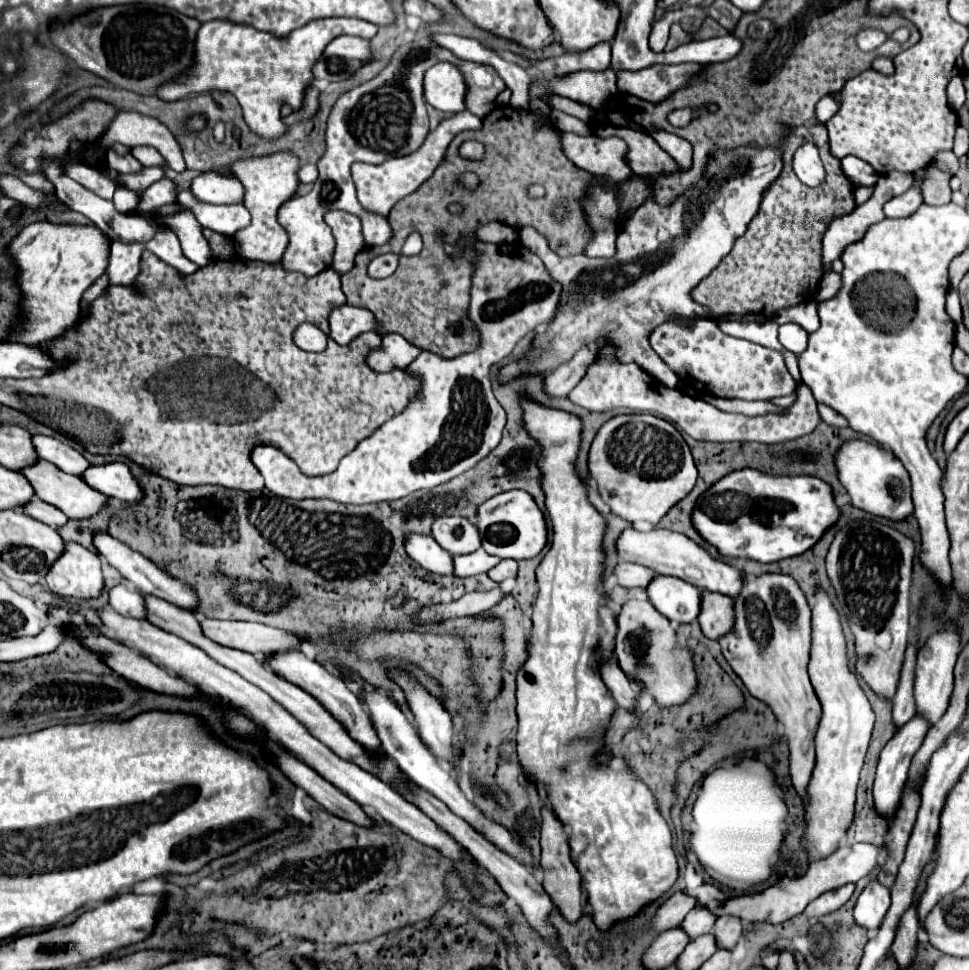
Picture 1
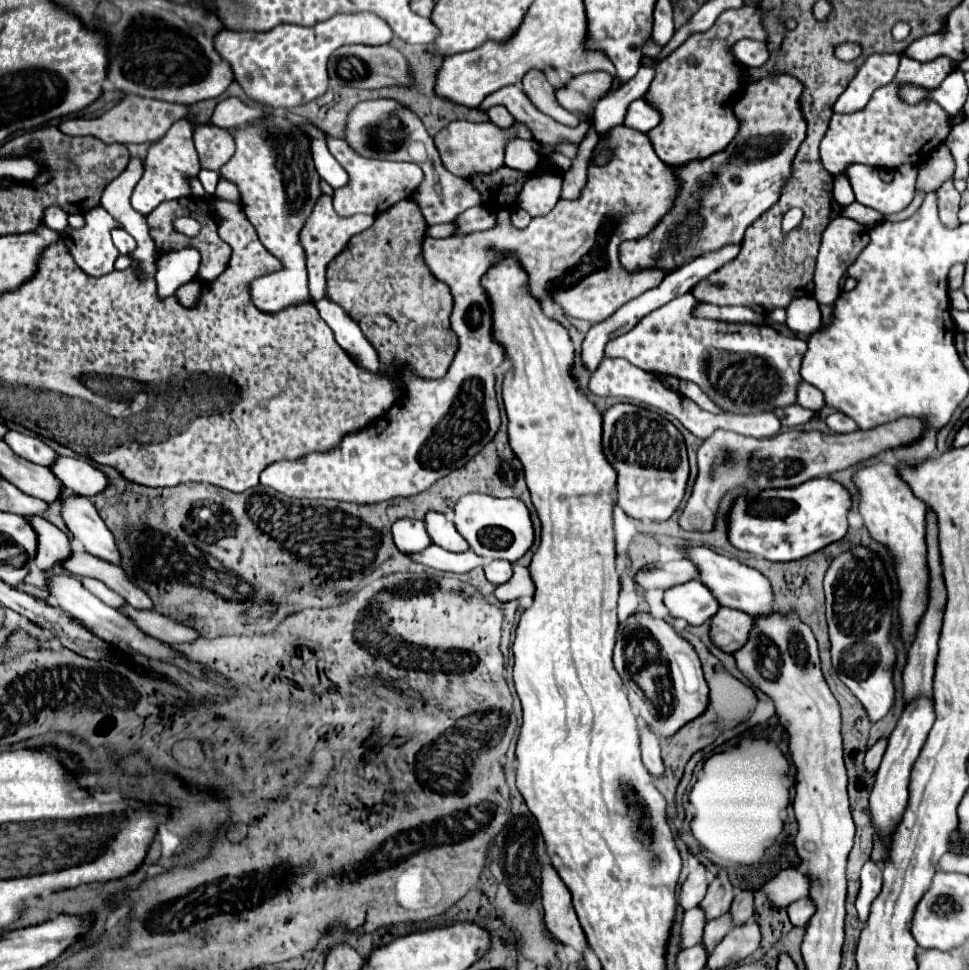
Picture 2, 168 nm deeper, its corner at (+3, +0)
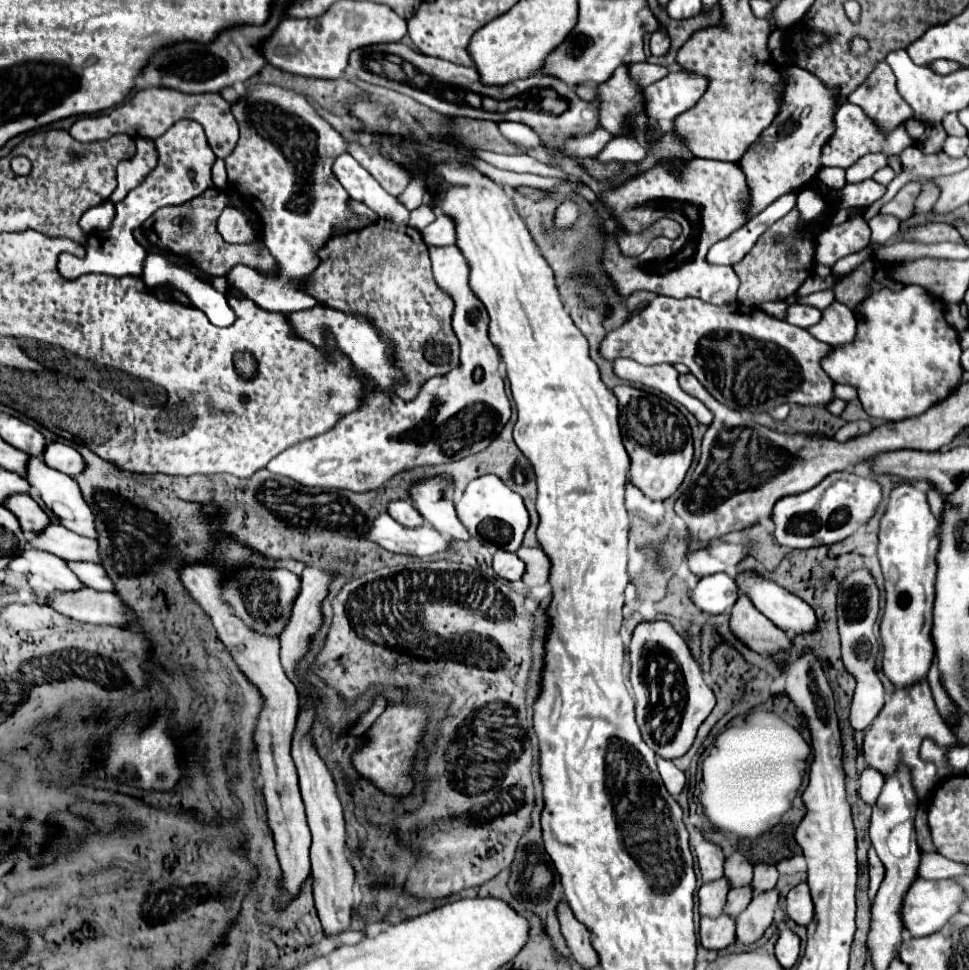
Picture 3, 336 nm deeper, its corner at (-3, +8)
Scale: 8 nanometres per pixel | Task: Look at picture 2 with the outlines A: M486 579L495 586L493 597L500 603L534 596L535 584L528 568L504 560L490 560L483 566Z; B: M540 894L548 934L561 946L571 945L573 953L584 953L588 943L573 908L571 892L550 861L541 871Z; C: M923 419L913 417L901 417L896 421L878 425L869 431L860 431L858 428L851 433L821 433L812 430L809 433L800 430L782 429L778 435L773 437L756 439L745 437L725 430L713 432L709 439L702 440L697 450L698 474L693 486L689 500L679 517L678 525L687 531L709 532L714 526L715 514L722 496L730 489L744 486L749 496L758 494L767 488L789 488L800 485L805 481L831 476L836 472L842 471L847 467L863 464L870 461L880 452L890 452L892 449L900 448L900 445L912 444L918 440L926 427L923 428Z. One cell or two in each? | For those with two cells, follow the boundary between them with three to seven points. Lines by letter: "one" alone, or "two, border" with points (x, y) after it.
A: two, border (514, 564), (510, 577), (495, 586)
B: one
C: one

